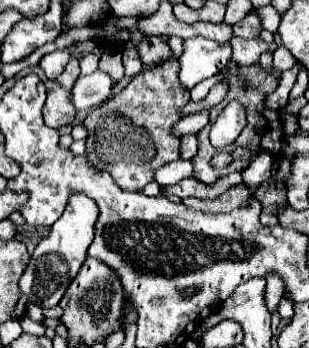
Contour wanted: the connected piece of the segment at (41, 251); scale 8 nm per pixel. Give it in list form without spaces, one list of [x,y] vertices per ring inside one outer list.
[[[72,193],[68,199],[68,205],[62,213],[62,217],[52,225],[52,231],[46,239],[38,243],[38,247],[32,253],[32,259],[20,279],[20,291],[28,297],[28,301],[40,305],[40,307],[54,307],[60,303],[64,291],[80,271],[86,251],[94,239],[94,223],[98,219],[98,205],[82,195]]]

